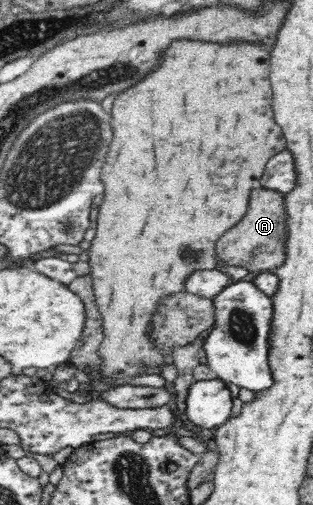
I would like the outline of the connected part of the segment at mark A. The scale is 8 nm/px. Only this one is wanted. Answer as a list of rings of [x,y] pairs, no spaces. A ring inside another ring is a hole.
[[[254,190],[250,194],[248,212],[244,218],[230,228],[224,236],[220,236],[216,244],[215,256],[223,260],[228,266],[240,266],[250,272],[271,271],[283,263],[285,257],[285,220],[284,194],[270,192],[270,190]],[[266,254],[272,254],[272,260]]]

